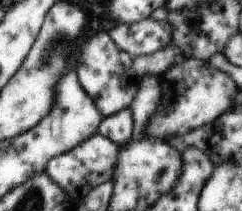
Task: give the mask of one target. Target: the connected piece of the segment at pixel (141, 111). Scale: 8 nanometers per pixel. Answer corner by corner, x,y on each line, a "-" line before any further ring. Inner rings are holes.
143,76
139,82
139,90
133,98
133,102
129,106
131,110
135,130
130,140
144,140
145,128
151,120
151,116
155,114
157,106
159,106
159,98
161,98
160,78
155,76

